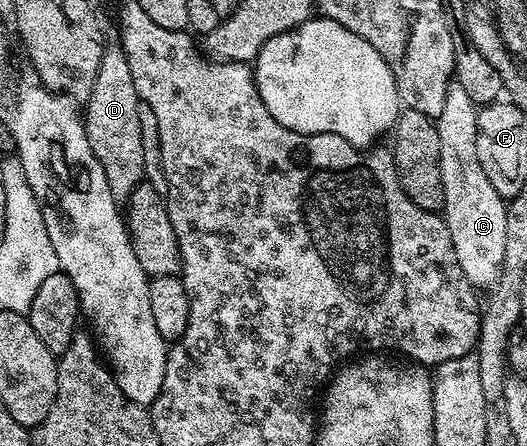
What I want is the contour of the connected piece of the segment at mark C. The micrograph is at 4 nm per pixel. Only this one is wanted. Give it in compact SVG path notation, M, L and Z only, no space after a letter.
M452 81L446 92L446 104L434 121L441 153L442 188L445 189L442 217L450 232L458 264L462 264L464 278L477 291L483 292L499 280L505 255L507 205L506 200L494 192L490 176L482 172L482 164L478 164L477 109L462 84Z

